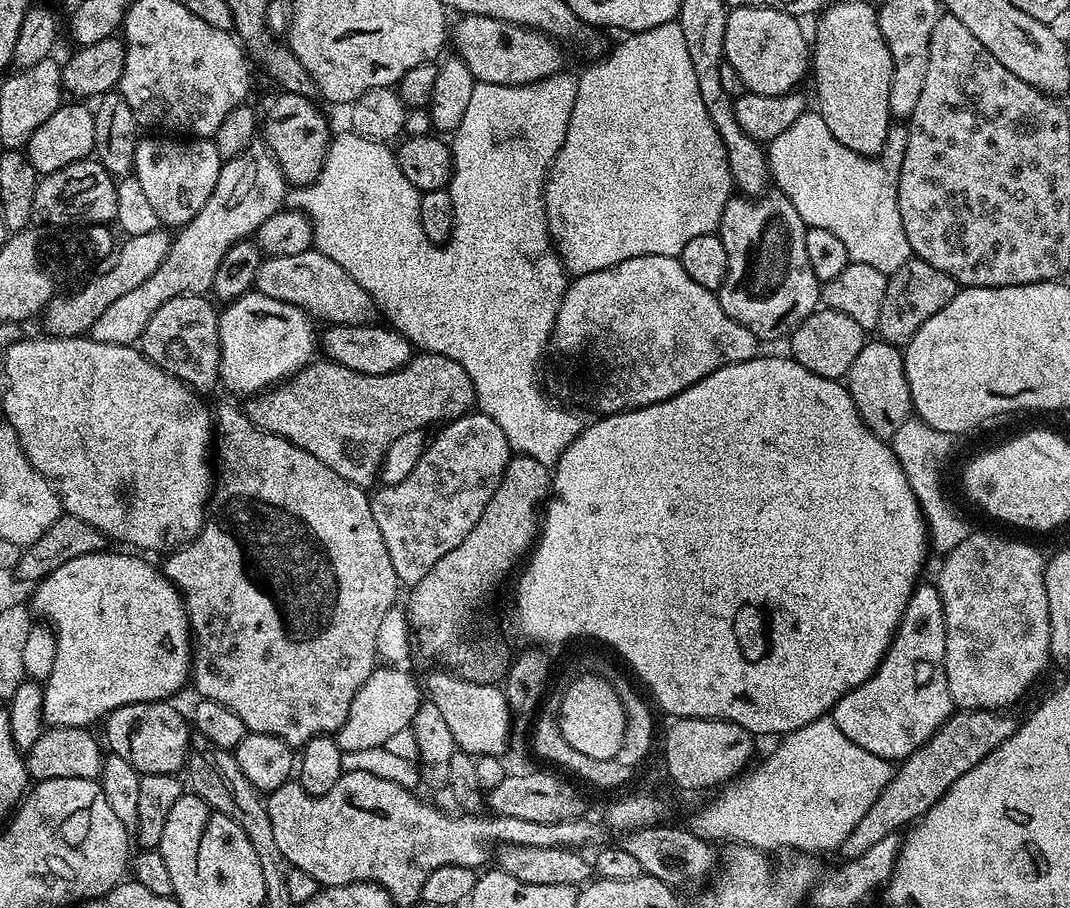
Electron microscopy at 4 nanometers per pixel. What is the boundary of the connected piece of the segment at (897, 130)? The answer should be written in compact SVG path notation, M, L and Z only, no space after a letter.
M806 110L789 129L769 141L769 173L773 183L790 198L799 217L808 228L830 230L841 239L849 259L855 264L872 266L882 270L884 275L892 275L912 256L912 247L902 229L902 218L898 211L898 178L901 176L902 160L905 158L909 130L902 122L894 122L888 128L883 150L876 157L868 157L850 150L830 133L830 128L817 111Z

